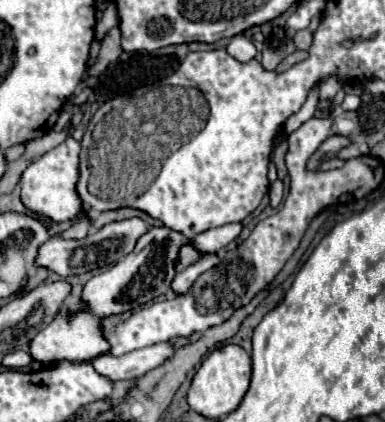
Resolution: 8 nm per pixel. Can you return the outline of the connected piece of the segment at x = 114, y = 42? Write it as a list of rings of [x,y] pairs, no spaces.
[[[112,27],[112,29],[106,33],[106,39],[102,41],[98,61],[96,61],[94,67],[92,67],[92,75],[98,75],[100,71],[104,71],[104,69],[106,69],[112,61],[116,61],[120,55],[122,55],[120,29],[118,29],[118,27]]]

